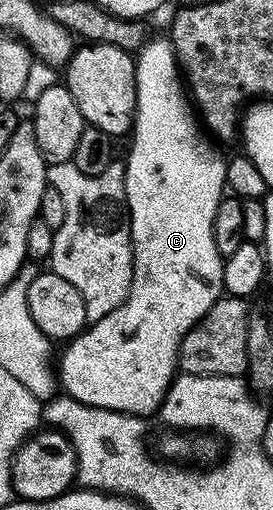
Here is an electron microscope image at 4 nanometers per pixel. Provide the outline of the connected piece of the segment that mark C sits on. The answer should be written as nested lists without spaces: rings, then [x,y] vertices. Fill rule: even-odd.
[[[150,38],[135,62],[137,112],[129,159],[124,160],[129,231],[133,235],[131,289],[119,309],[107,313],[97,323],[89,323],[77,338],[64,344],[65,352],[59,355],[59,387],[66,396],[89,406],[149,417],[158,410],[169,384],[178,374],[177,354],[183,337],[223,295],[223,257],[215,249],[213,222],[215,209],[223,198],[226,160],[221,159],[199,126],[168,38]]]

